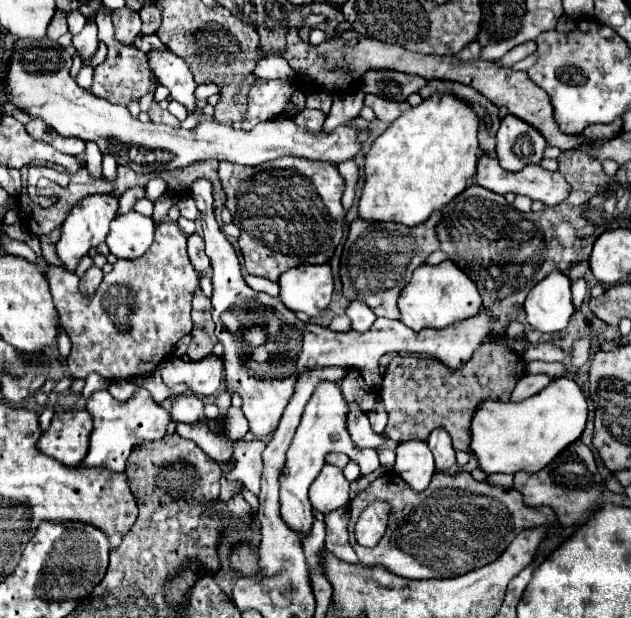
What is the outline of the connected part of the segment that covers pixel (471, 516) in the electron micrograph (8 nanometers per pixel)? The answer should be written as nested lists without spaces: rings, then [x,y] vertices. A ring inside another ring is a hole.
[[[385,471],[351,501],[349,515],[349,543],[355,549],[359,561],[369,567],[381,565],[407,579],[449,579],[465,575],[495,561],[519,531],[533,525],[553,525],[547,539],[541,543],[539,555],[547,555],[547,551],[561,543],[561,537],[557,535],[557,519],[551,509],[545,505],[529,507],[523,503],[519,491],[479,483],[465,471],[453,475],[437,471],[431,485],[421,493],[413,491],[395,471]],[[373,501],[389,501],[393,511],[387,533],[373,549],[369,549],[355,541],[355,523],[361,511]]]

